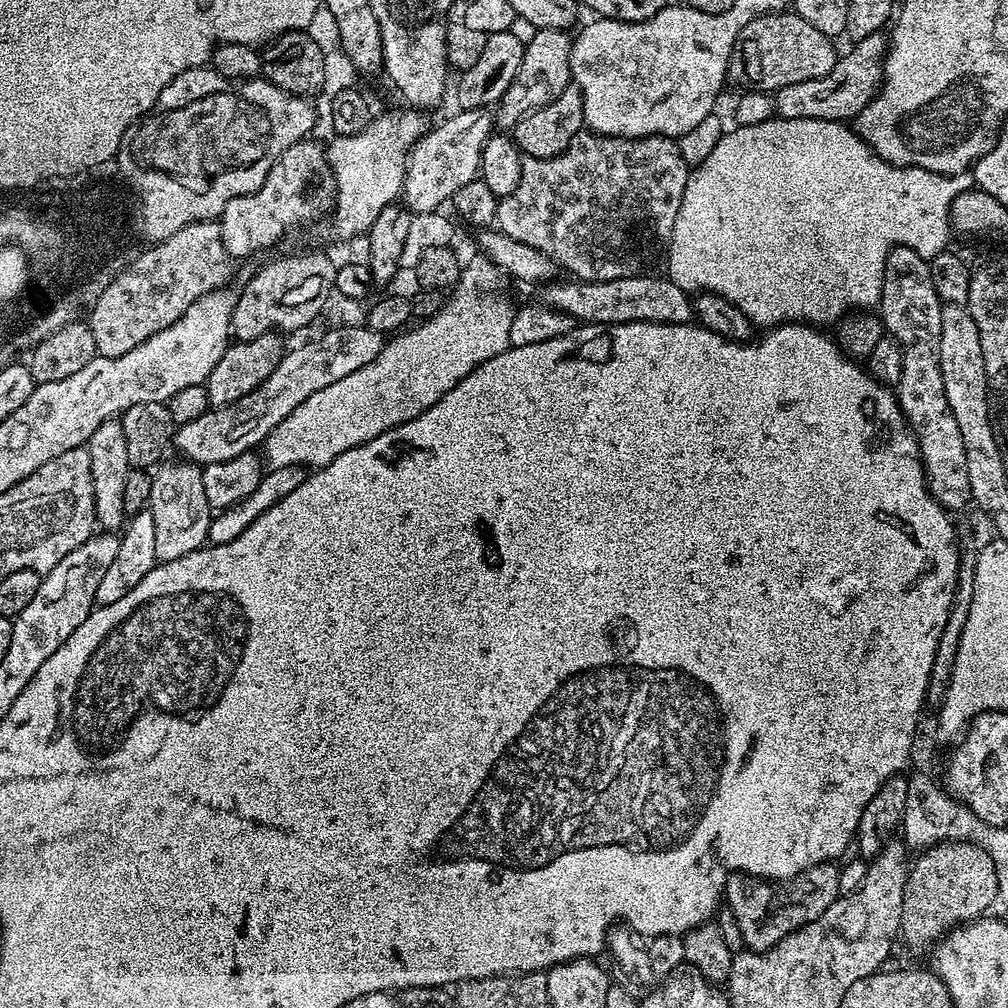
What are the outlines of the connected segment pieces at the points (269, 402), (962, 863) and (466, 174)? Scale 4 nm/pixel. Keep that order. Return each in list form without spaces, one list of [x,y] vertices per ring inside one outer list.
[[[329,327],[321,331],[316,341],[308,342],[298,350],[287,350],[277,369],[260,386],[233,404],[213,407],[193,421],[179,425],[175,432],[174,448],[183,459],[198,465],[226,462],[259,449],[270,433],[318,390],[326,390],[333,382],[362,370],[384,348],[385,333],[365,327]]]
[[[947,840],[931,848],[925,848],[911,861],[908,870],[906,890],[902,894],[899,943],[901,945],[904,943],[912,952],[927,953],[933,942],[947,936],[952,929],[985,915],[991,909],[988,907],[997,903],[998,894],[998,876],[995,873],[994,862],[991,861],[990,854],[980,849],[978,845],[968,841]]]
[[[469,108],[457,113],[457,116],[442,121],[433,132],[432,129],[425,131],[408,153],[402,200],[413,214],[443,209],[453,194],[466,186],[466,182],[477,179],[482,150],[494,132],[494,116],[491,111],[482,108]]]

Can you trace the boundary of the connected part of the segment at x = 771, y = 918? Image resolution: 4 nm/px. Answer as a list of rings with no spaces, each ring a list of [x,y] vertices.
[[[835,863],[815,864],[789,880],[762,880],[743,872],[734,872],[724,887],[726,907],[734,910],[738,930],[742,930],[744,947],[750,952],[770,950],[782,938],[814,922],[842,894],[840,872]]]

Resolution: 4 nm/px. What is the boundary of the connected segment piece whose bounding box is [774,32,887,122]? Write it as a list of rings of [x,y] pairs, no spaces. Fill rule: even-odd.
[[[883,33],[857,40],[845,55],[837,59],[834,69],[822,78],[810,78],[810,82],[794,82],[794,86],[782,86],[774,93],[775,115],[782,120],[839,120],[853,119],[873,99],[883,81],[883,59],[887,51],[887,39]]]

